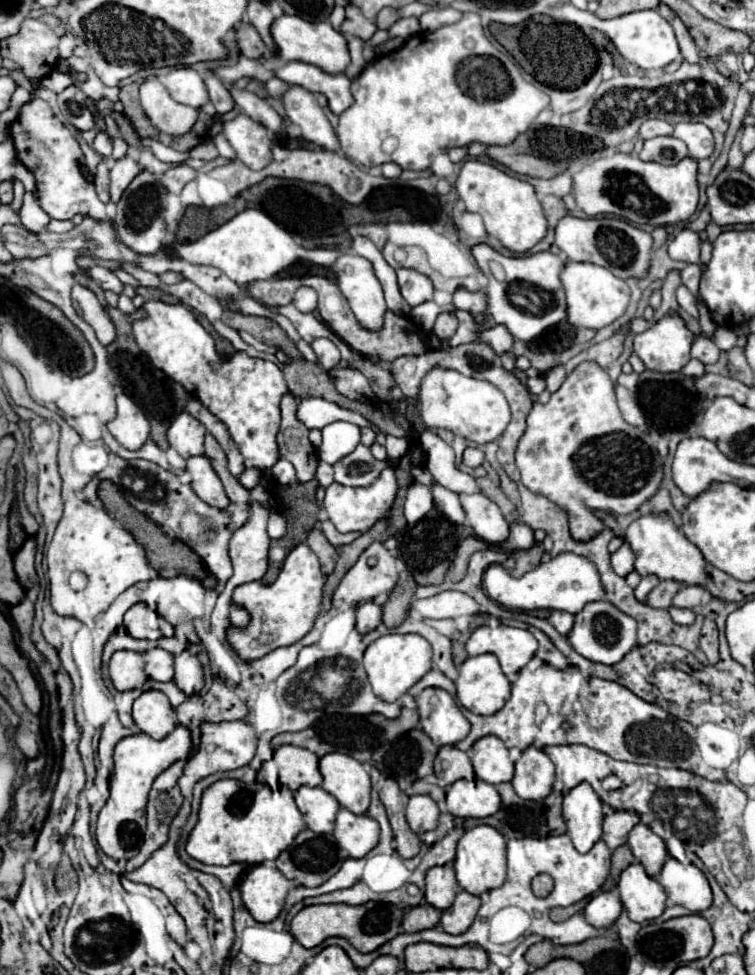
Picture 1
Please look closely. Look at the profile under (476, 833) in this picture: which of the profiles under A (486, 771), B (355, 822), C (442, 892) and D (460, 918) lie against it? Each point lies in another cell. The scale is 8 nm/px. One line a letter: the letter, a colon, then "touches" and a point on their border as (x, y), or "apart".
A: apart
B: apart
C: touches (455, 876)
D: touches (472, 893)

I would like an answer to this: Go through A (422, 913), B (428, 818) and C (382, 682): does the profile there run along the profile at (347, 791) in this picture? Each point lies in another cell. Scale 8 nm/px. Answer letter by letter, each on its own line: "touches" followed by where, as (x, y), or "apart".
A: apart
B: apart
C: apart

